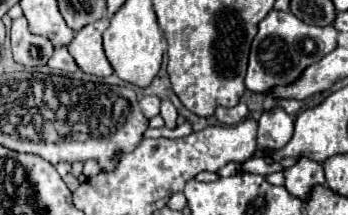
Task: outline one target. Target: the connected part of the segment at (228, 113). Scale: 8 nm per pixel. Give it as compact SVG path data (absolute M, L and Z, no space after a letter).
M237 103L235 107L217 107L217 111L215 111L215 117L217 117L217 121L219 123L223 123L223 125L237 125L237 123L241 123L243 119L245 119L245 115L249 113L249 109L247 109L247 105L245 103Z

